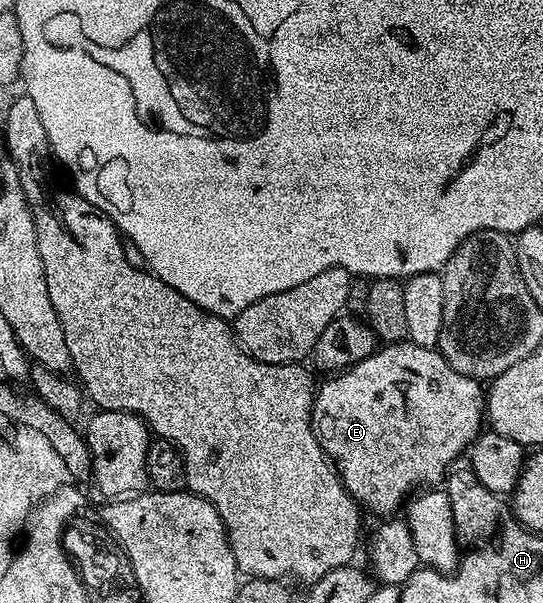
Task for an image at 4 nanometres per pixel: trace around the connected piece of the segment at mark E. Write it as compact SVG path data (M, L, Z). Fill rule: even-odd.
M408 340L390 342L374 349L371 356L359 360L354 366L349 366L346 370L334 373L326 378L329 379L322 386L320 383L313 395L311 428L315 432L315 440L319 440L321 449L335 463L341 482L345 486L345 491L352 496L353 501L357 503L362 511L370 510L373 514L385 514L381 516L396 515L398 513L397 509L400 511L414 492L420 491L422 488L433 488L438 484L444 483L445 475L451 463L468 451L474 440L477 439L477 435L482 433L483 423L486 421L486 391L483 389L482 383L471 376L463 376L459 372L455 372L455 368L451 368L451 364L447 364L447 360L440 350L432 346L420 346Z

